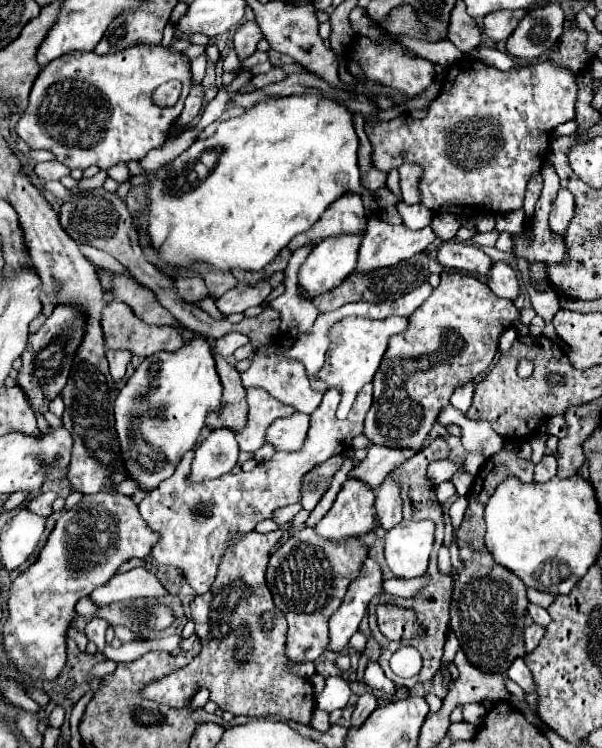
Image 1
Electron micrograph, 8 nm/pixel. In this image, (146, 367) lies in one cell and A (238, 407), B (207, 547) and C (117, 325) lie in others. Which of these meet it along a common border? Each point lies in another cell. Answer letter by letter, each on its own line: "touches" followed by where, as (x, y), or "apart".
A: touches (221, 393)
B: touches (173, 471)
C: touches (165, 350)

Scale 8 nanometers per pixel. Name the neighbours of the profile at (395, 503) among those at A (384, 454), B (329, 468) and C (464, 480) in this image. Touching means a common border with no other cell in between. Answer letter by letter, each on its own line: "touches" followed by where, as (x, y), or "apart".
A: touches (381, 483)
B: apart
C: apart

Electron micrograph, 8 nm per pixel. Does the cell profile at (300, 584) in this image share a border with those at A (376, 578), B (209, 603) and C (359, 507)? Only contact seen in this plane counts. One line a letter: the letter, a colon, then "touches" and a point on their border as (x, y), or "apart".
A: touches (341, 602)
B: touches (277, 605)
C: touches (333, 540)

